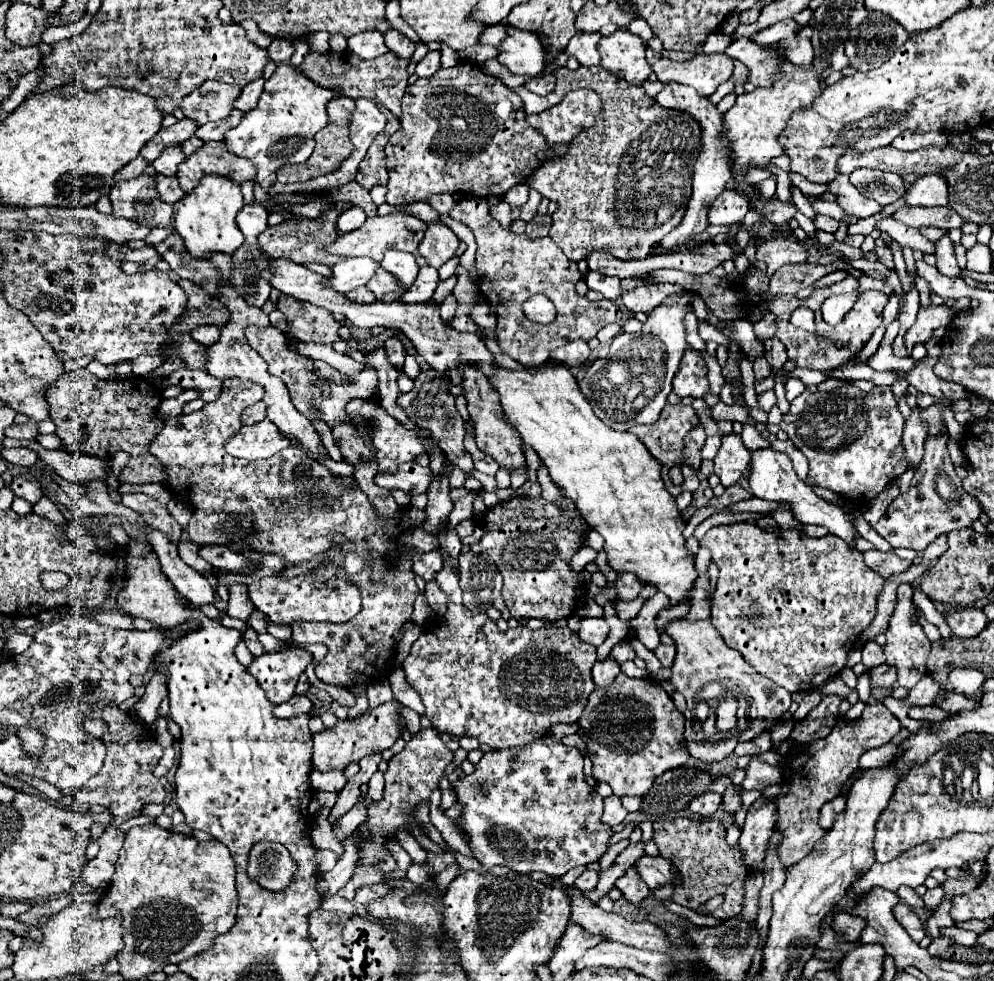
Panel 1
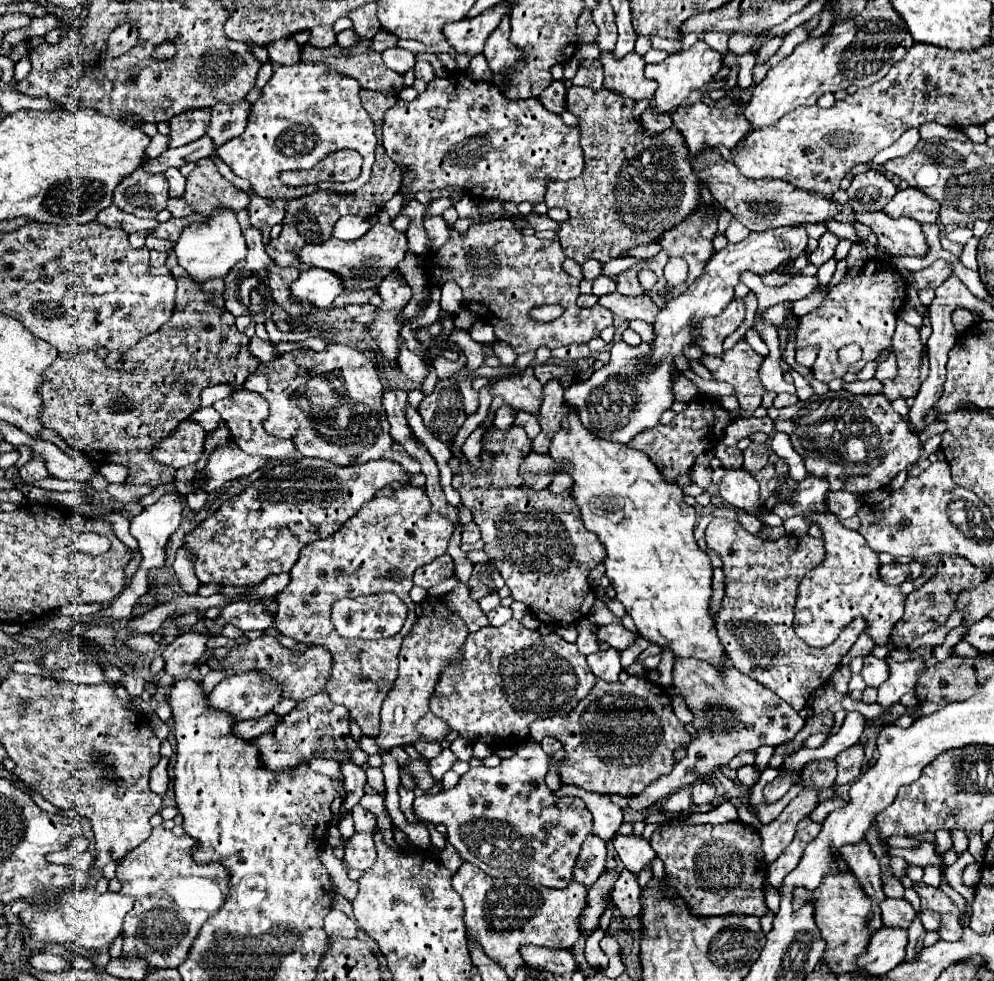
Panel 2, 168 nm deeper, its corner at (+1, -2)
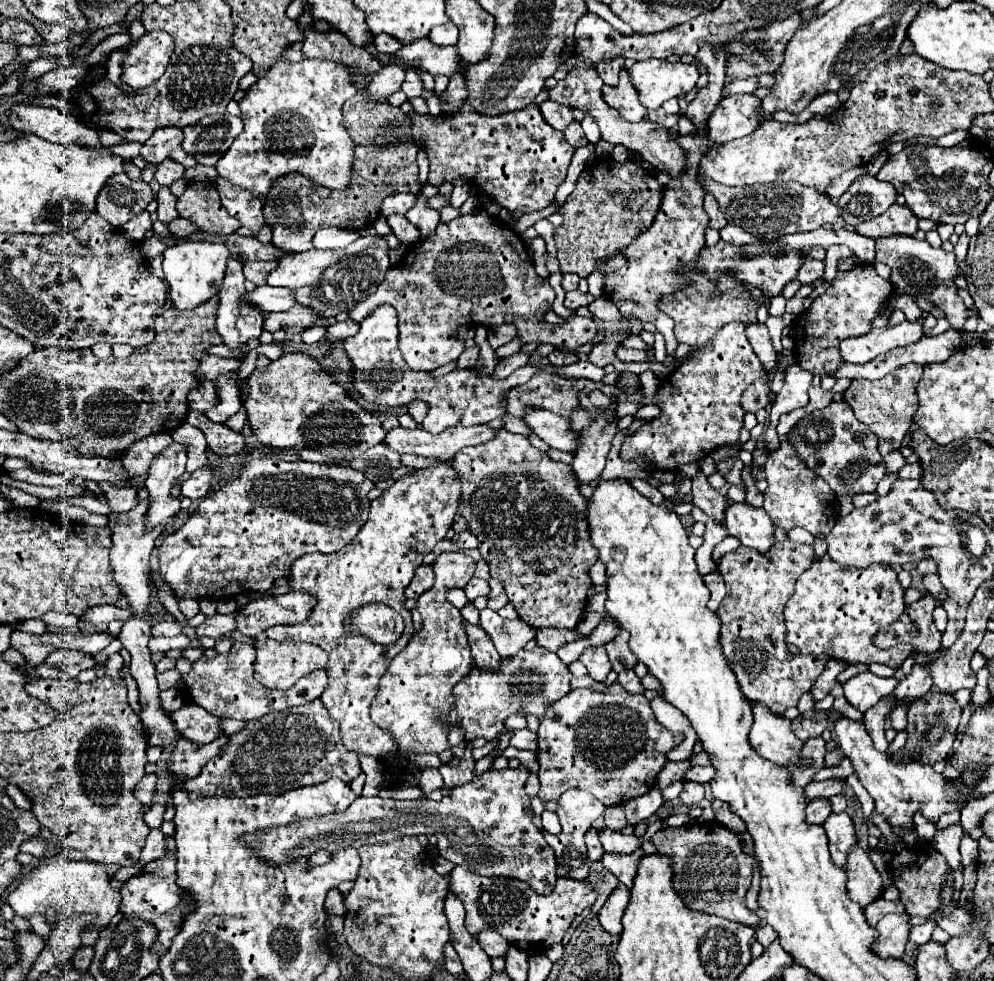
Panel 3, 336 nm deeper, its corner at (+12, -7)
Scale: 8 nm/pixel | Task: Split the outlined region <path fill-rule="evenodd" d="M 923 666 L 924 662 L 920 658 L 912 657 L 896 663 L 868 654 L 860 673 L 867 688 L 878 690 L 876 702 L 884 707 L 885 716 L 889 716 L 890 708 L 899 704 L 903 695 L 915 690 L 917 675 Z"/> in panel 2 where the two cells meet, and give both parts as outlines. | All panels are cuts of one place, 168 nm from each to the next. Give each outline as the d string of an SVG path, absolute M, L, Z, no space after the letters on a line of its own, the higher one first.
M868 654L864 658L864 666L860 673L867 688L878 690L890 677L890 665L887 659L878 659L873 654Z
M915 657L902 663L888 660L888 664L890 665L890 677L886 684L881 684L878 688L876 701L880 707L884 707L885 716L889 716L890 708L899 704L903 695L915 690L916 682L918 682L917 675L924 666L924 662Z

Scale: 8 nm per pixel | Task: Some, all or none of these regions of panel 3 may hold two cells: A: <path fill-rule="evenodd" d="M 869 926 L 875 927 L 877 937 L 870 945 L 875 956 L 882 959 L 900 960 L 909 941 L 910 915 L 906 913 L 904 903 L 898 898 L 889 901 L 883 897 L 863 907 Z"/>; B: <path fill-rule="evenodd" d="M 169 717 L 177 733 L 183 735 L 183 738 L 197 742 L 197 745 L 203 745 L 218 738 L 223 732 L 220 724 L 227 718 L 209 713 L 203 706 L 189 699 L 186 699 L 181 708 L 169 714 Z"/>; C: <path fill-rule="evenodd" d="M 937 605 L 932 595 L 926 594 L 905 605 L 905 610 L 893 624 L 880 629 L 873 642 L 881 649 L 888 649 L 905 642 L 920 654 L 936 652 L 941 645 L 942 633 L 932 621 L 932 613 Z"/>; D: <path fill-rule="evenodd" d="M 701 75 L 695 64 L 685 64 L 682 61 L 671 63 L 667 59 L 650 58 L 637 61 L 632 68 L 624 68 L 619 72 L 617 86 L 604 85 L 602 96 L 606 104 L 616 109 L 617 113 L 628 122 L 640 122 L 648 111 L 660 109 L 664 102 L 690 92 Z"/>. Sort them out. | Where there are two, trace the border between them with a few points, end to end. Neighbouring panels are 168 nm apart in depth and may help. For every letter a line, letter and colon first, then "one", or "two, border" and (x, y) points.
A: two, border (905, 913), (887, 913), (877, 922), (875, 927)
B: one
C: one
D: two, border (628, 70), (628, 76), (639, 94), (639, 101), (649, 110)

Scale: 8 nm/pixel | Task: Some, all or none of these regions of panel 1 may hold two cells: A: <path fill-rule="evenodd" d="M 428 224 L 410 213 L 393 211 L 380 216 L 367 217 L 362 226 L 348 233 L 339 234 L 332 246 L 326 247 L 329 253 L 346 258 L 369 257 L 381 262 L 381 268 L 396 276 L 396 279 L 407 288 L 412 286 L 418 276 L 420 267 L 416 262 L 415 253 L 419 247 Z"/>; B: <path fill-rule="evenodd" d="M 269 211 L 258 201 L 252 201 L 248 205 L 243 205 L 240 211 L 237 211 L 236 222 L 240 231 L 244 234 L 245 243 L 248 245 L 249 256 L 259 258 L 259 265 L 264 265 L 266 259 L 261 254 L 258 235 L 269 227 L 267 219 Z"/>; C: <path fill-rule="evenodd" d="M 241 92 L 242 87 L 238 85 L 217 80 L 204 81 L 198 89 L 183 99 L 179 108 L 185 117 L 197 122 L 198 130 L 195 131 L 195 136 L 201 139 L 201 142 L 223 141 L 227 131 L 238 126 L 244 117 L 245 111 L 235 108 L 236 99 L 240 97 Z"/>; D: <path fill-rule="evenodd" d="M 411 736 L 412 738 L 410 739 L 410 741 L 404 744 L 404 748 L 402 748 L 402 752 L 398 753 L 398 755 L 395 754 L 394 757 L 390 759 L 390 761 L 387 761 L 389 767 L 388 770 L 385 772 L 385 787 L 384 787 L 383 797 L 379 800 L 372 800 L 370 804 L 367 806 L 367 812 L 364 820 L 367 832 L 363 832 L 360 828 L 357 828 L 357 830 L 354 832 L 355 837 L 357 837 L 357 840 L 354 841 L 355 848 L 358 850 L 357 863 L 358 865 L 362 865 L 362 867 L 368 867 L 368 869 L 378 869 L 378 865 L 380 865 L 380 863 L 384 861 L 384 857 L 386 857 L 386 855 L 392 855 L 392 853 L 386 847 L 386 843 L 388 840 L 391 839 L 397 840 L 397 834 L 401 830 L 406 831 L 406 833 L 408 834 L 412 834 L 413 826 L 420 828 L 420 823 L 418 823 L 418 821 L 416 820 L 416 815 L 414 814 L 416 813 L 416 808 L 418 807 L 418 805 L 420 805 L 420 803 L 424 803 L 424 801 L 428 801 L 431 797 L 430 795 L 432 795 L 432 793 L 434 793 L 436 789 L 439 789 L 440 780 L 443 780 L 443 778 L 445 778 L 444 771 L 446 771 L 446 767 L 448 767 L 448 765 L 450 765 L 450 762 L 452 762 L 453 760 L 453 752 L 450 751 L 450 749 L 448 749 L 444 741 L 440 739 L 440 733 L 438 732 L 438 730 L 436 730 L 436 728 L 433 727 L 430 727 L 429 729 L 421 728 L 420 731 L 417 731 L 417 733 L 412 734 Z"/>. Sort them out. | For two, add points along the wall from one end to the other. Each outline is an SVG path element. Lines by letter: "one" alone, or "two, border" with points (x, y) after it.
A: two, border (414, 254), (404, 250), (389, 248), (384, 253), (381, 262)
B: one
C: two, border (235, 108), (219, 120), (204, 122), (198, 126)
D: one

